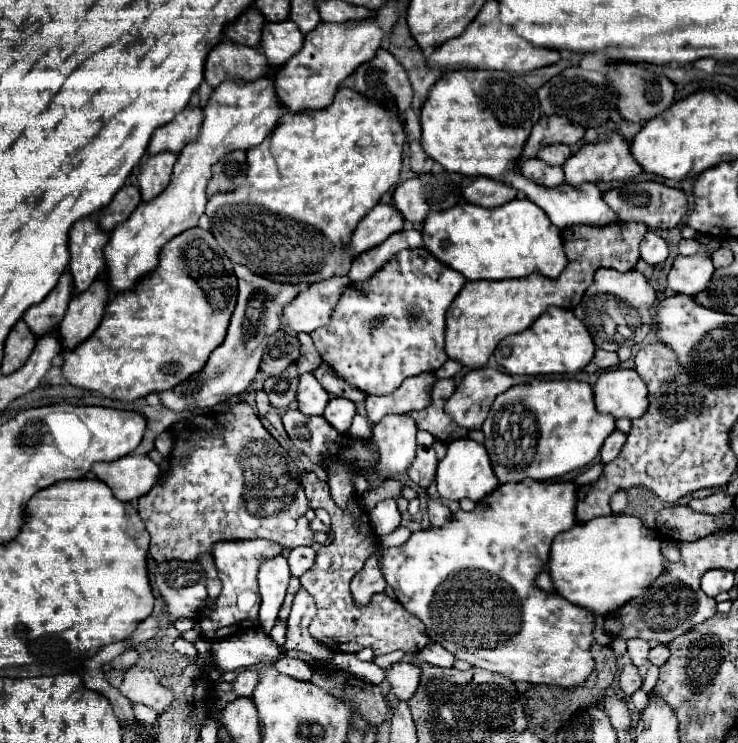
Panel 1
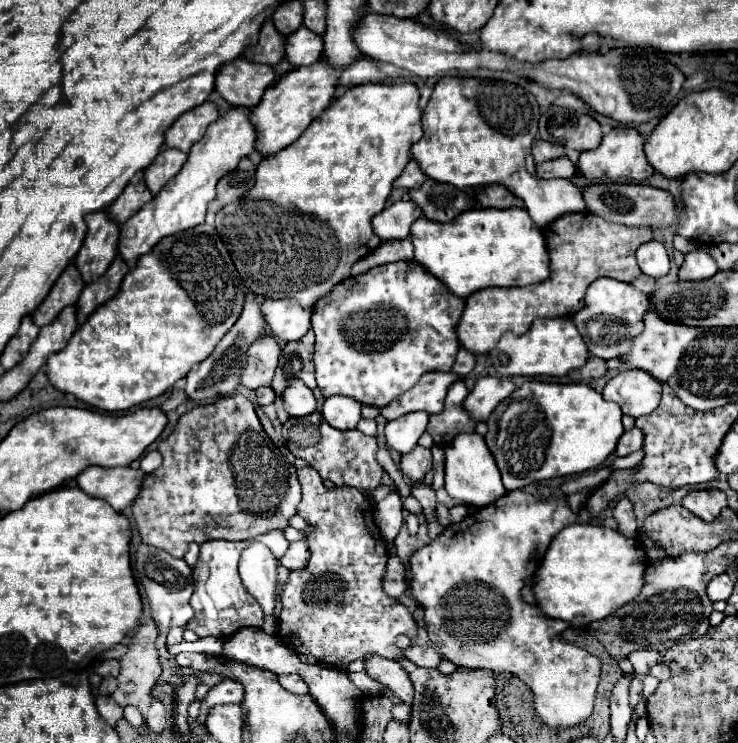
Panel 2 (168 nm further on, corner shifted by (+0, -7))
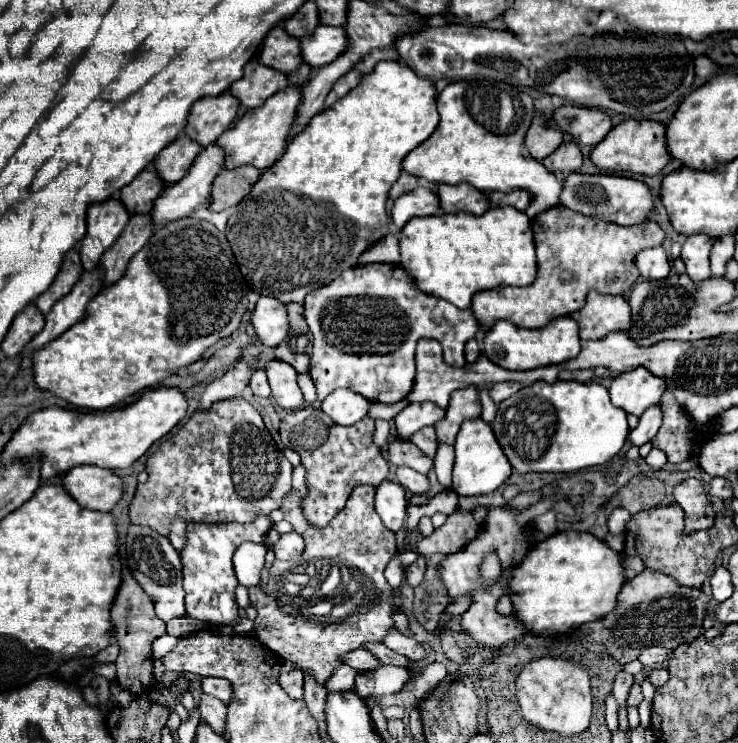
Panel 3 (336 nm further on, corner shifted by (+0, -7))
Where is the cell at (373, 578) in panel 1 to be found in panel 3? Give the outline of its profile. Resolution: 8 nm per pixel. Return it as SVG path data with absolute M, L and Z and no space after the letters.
M418 556L418 560L404 570L404 580L406 580L412 588L416 588L416 586L422 582L422 578L424 578L424 570L426 570L426 562L424 562L422 556Z

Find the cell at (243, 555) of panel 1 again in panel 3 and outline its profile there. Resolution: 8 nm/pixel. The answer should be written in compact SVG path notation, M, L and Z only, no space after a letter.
M260 516L252 524L188 524L188 544L184 546L184 590L186 590L186 618L210 622L218 626L234 626L238 622L236 588L238 580L232 568L232 556L242 542L266 544L266 536L272 528L268 516Z

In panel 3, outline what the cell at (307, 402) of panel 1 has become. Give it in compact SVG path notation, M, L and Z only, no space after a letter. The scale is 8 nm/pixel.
M272 360L264 366L264 370L268 374L268 382L278 406L282 406L288 412L306 406L306 400L298 386L298 374L294 368L290 368L290 364Z

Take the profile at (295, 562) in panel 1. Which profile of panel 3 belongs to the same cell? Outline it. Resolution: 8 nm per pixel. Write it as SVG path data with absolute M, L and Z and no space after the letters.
M296 532L282 534L280 542L272 546L278 560L296 560L304 554L304 538Z

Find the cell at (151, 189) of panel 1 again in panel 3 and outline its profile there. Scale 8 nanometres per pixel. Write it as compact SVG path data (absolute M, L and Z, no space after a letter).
M180 134L172 144L160 150L160 154L154 160L154 168L158 176L164 180L164 184L174 184L180 178L184 178L200 150L202 146L184 134Z

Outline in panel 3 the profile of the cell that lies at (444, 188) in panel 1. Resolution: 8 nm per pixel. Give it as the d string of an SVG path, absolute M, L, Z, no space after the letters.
M440 184L436 188L440 206L446 214L458 214L458 212L466 212L466 214L484 214L490 208L488 196L468 184L458 184L458 186L448 186L448 184Z

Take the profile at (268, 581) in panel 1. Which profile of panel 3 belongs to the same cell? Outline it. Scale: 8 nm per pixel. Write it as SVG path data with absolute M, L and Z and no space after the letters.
M244 542L234 552L234 570L238 572L238 582L246 588L254 588L260 584L260 572L266 562L266 546Z

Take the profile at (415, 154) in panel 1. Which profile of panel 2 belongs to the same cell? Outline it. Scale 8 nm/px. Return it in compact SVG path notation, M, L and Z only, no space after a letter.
M410 160L410 162L408 162L408 166L404 168L402 176L400 176L400 178L396 178L394 188L404 190L404 192L410 192L410 190L418 188L418 186L420 186L424 180L426 180L426 176L424 176L424 174L418 170L416 162L414 162L414 160Z

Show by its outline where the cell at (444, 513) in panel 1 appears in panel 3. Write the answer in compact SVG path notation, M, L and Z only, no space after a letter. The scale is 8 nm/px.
M406 466L398 468L396 474L398 474L398 482L400 482L404 488L408 488L410 492L416 492L416 494L428 494L430 482L428 482L428 478L426 478L424 474L418 474L416 470L406 468Z

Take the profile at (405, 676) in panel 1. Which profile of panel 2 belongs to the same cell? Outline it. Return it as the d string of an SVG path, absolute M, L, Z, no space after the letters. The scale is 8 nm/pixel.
M364 656L364 672L368 676L372 676L374 680L380 680L388 690L392 690L392 694L404 702L404 704L412 704L414 698L414 688L412 682L408 680L408 674L404 672L404 668L400 668L400 664L396 660L384 658L384 656Z

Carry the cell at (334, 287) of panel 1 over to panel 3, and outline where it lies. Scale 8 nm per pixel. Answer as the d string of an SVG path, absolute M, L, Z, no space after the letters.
M260 296L254 308L254 330L262 344L278 346L290 332L288 310L280 300L270 296Z

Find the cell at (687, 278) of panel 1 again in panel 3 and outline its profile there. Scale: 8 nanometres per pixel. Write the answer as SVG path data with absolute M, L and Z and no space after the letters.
M704 234L688 236L682 244L682 260L686 264L686 274L694 282L710 278L710 262L708 262L710 246L712 246L712 240Z

